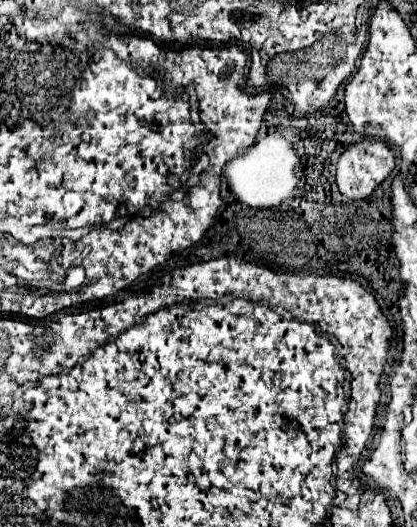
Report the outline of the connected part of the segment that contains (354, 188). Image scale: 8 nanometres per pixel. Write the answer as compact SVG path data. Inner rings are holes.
M363 139L363 141L351 143L341 153L341 157L337 161L337 187L345 197L349 197L353 201L367 199L377 189L377 185L381 185L391 175L393 169L395 169L395 153L393 153L393 149L383 141Z

